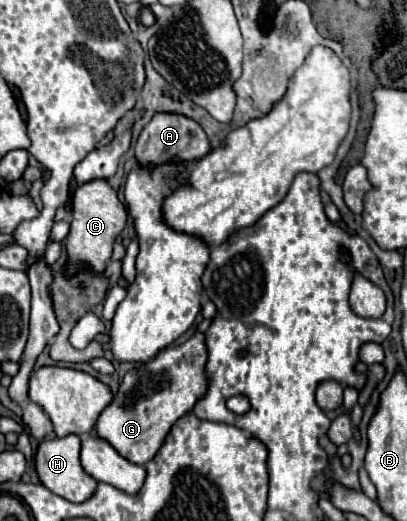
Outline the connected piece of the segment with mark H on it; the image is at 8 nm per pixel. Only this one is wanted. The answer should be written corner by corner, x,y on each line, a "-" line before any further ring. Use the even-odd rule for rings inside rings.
69,434
65,438
45,438
35,452
35,470
37,470
41,484
45,488
49,488
53,494
63,496
69,502
87,500
97,486
97,480
93,480
83,470
81,460
79,460
79,452
81,452
81,440
75,434

